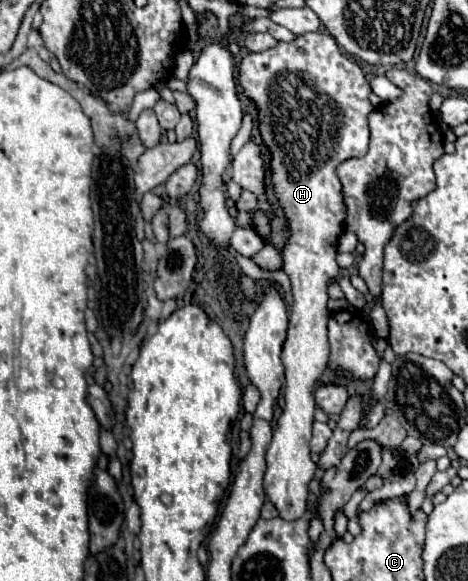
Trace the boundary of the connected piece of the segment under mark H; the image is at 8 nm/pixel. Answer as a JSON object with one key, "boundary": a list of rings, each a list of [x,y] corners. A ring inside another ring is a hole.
{"boundary":[[[306,33],[298,39],[286,43],[278,41],[276,47],[248,53],[238,71],[238,85],[242,87],[242,95],[248,97],[256,109],[260,111],[258,131],[264,135],[264,145],[270,153],[270,179],[274,187],[274,195],[280,203],[280,209],[288,223],[288,241],[282,251],[284,271],[292,283],[292,309],[290,309],[290,327],[288,339],[282,349],[282,363],[286,367],[286,387],[284,387],[284,409],[278,419],[278,427],[274,431],[272,443],[266,451],[266,473],[264,473],[264,493],[268,501],[276,507],[278,517],[284,521],[300,519],[308,509],[308,483],[314,477],[316,463],[310,459],[310,437],[314,423],[314,385],[320,379],[322,371],[328,365],[328,283],[340,273],[336,263],[338,253],[338,237],[344,231],[346,205],[340,179],[336,175],[336,167],[352,157],[364,157],[368,151],[368,115],[374,111],[368,95],[372,93],[370,85],[364,79],[362,69],[340,53],[336,41],[328,33]],[[324,111],[324,121],[310,121],[316,113]]]}

